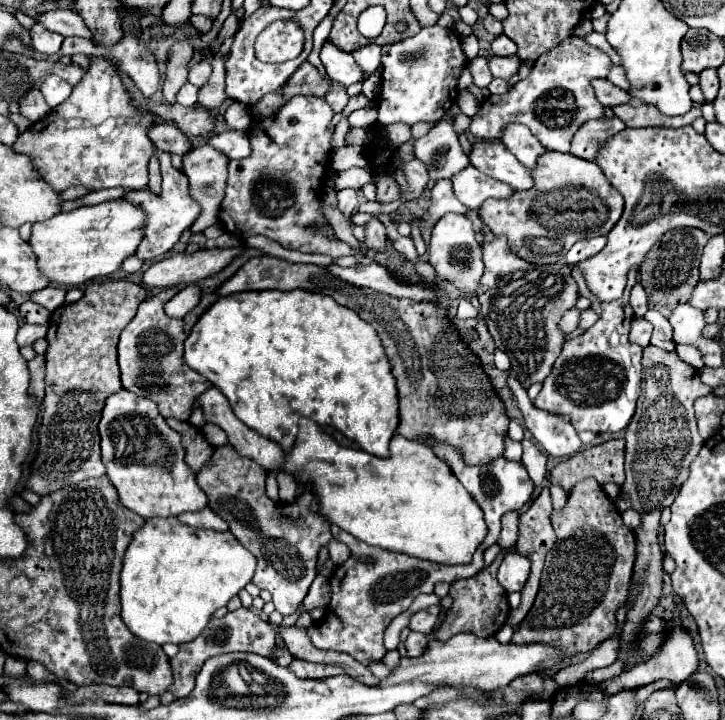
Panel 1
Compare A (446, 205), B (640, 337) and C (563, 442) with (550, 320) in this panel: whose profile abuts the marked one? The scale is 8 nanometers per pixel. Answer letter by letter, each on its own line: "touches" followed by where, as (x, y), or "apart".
A: apart
B: apart
C: touches (518, 380)

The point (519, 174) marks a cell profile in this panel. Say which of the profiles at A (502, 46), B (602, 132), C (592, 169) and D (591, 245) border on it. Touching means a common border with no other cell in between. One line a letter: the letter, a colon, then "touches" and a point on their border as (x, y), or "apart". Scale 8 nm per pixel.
A: apart
B: apart
C: touches (532, 186)
D: apart

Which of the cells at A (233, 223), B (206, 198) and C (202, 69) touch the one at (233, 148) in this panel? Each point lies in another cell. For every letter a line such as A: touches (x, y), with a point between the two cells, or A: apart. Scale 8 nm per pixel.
A: touches (248, 154)
B: touches (219, 150)
C: apart

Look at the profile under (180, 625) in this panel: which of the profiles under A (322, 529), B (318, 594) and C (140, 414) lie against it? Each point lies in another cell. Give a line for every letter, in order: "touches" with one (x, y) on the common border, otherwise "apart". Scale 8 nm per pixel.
A: touches (248, 549)
B: apart
C: touches (162, 517)

